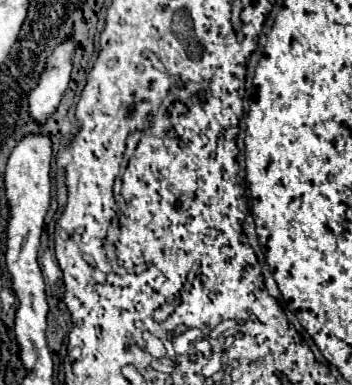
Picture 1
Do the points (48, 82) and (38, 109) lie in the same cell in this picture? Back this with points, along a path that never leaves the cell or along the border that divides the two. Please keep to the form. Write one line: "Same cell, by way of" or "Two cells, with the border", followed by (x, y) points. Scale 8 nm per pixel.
Same cell, by way of (43, 96)

